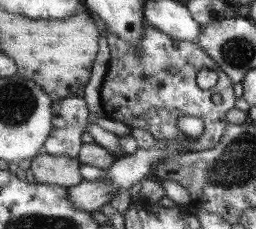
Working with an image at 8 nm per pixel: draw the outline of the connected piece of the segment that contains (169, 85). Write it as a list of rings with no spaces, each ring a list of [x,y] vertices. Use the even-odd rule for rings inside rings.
[[[144,23],[143,37],[137,51],[133,51],[127,41],[119,39],[119,35],[109,29],[105,32],[111,60],[100,94],[107,119],[121,122],[130,129],[149,131],[157,142],[179,142],[191,152],[213,149],[222,141],[227,127],[227,111],[236,107],[233,83],[197,41],[179,41]],[[202,69],[219,75],[217,85],[208,91],[201,90],[197,85],[197,74]],[[182,115],[200,117],[204,122],[204,133],[198,139],[190,139],[177,128],[177,121]]]

